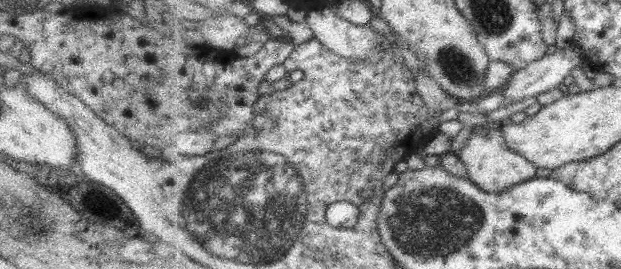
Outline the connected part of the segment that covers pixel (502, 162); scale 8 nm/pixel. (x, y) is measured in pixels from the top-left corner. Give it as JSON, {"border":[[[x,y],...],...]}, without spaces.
{"border":[[[497,125],[477,126],[463,147],[456,151],[456,155],[466,166],[468,178],[489,193],[504,192],[511,186],[536,176],[537,166],[507,145],[505,136]]]}

